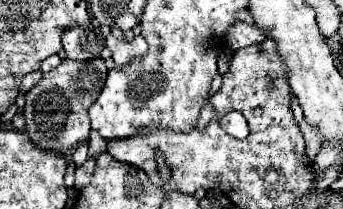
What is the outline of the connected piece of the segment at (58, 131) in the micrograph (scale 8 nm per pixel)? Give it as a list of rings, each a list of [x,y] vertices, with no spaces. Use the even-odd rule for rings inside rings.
[[[63,59],[61,65],[43,75],[43,79],[27,93],[25,103],[25,131],[31,141],[47,151],[67,153],[71,147],[79,145],[79,141],[87,141],[89,137],[89,115],[87,109],[99,97],[107,77],[107,67],[103,59],[89,61],[71,61]]]

